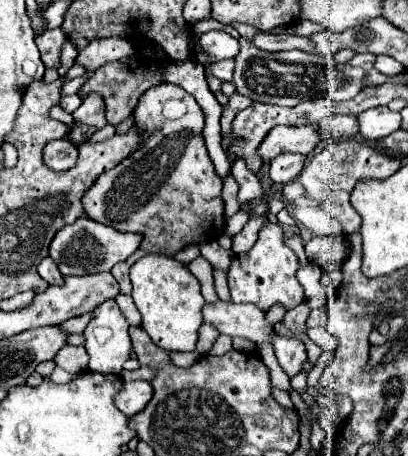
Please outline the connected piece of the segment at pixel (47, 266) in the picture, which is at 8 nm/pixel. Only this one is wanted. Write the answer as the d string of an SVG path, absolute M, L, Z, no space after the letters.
M50 257L42 259L42 263L38 265L38 273L48 285L62 285L64 283L64 275L58 271L56 263Z

